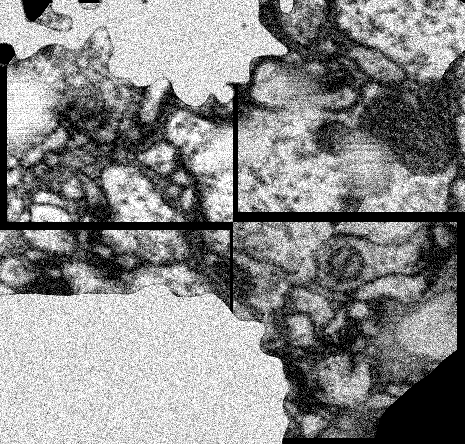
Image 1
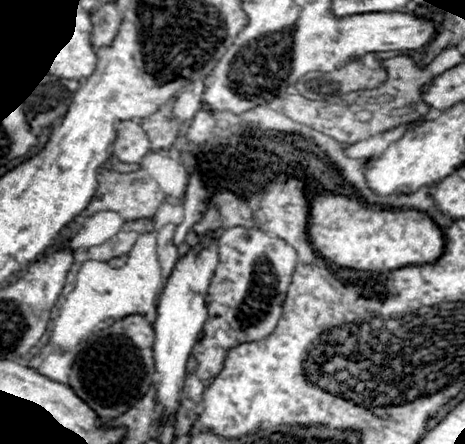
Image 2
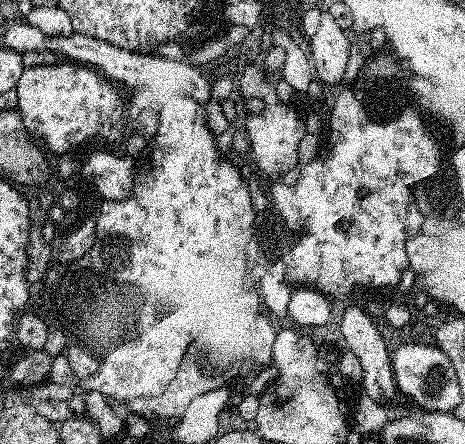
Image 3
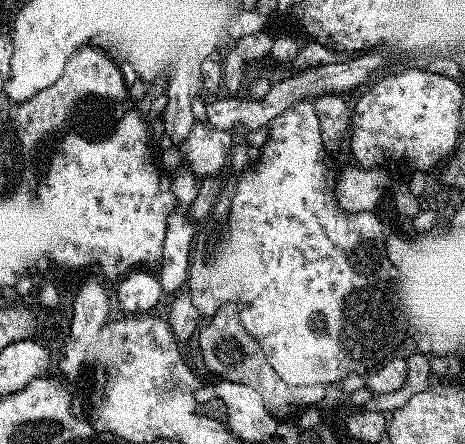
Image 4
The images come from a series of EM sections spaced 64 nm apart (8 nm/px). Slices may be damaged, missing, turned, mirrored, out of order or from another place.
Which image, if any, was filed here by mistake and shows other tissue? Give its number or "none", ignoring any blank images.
2

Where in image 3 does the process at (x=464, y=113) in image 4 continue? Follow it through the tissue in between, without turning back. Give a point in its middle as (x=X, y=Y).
(x=8, y=101)

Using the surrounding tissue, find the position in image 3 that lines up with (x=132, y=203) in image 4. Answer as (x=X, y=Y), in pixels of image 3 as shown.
(x=349, y=193)

